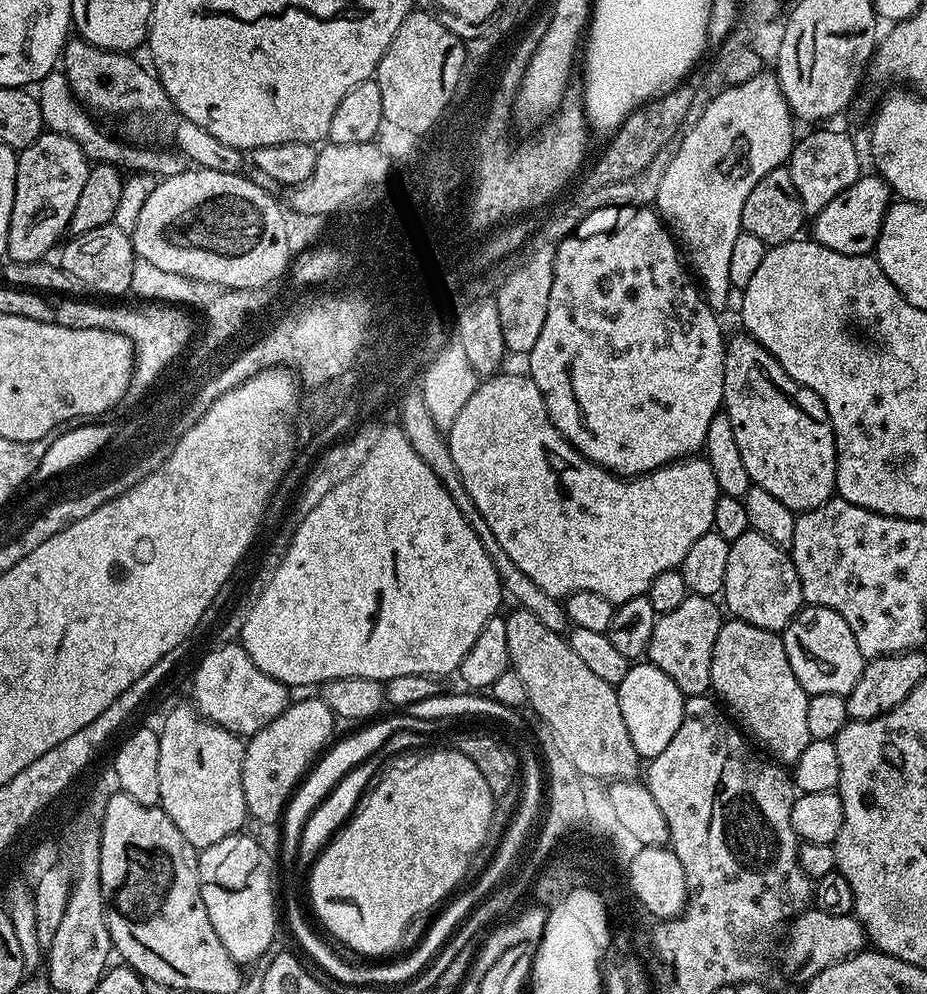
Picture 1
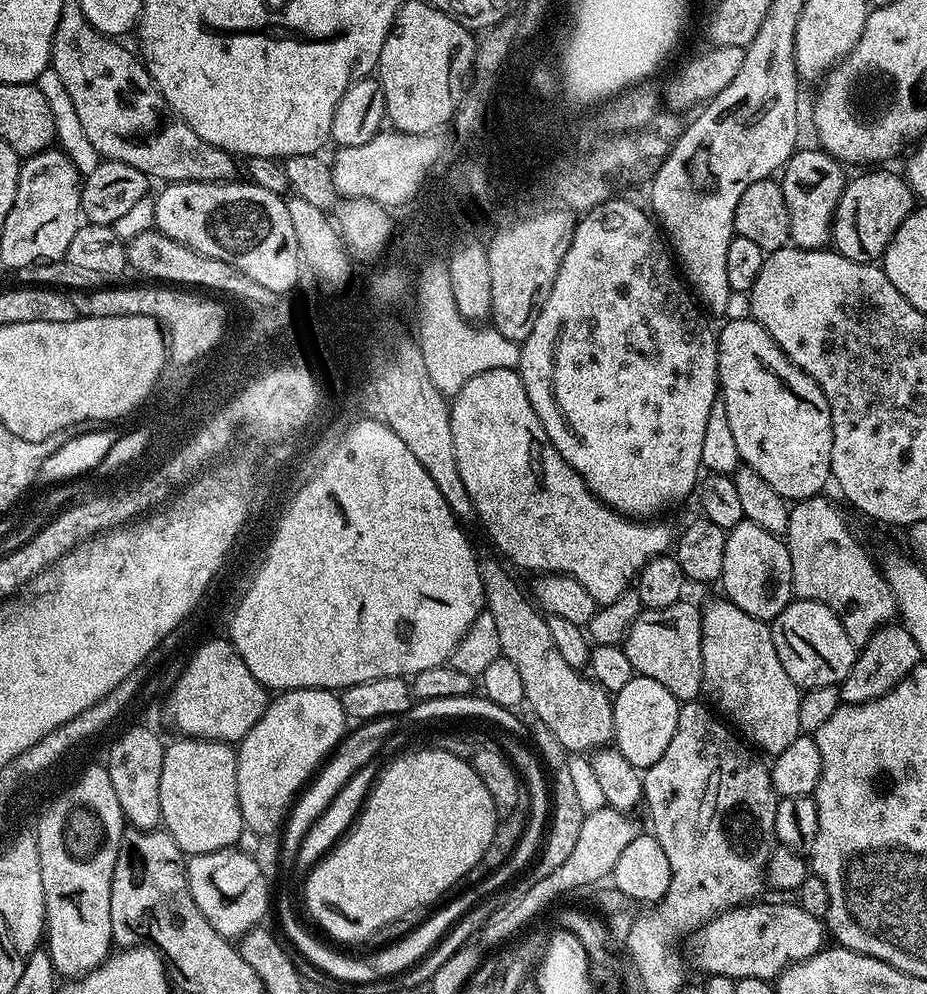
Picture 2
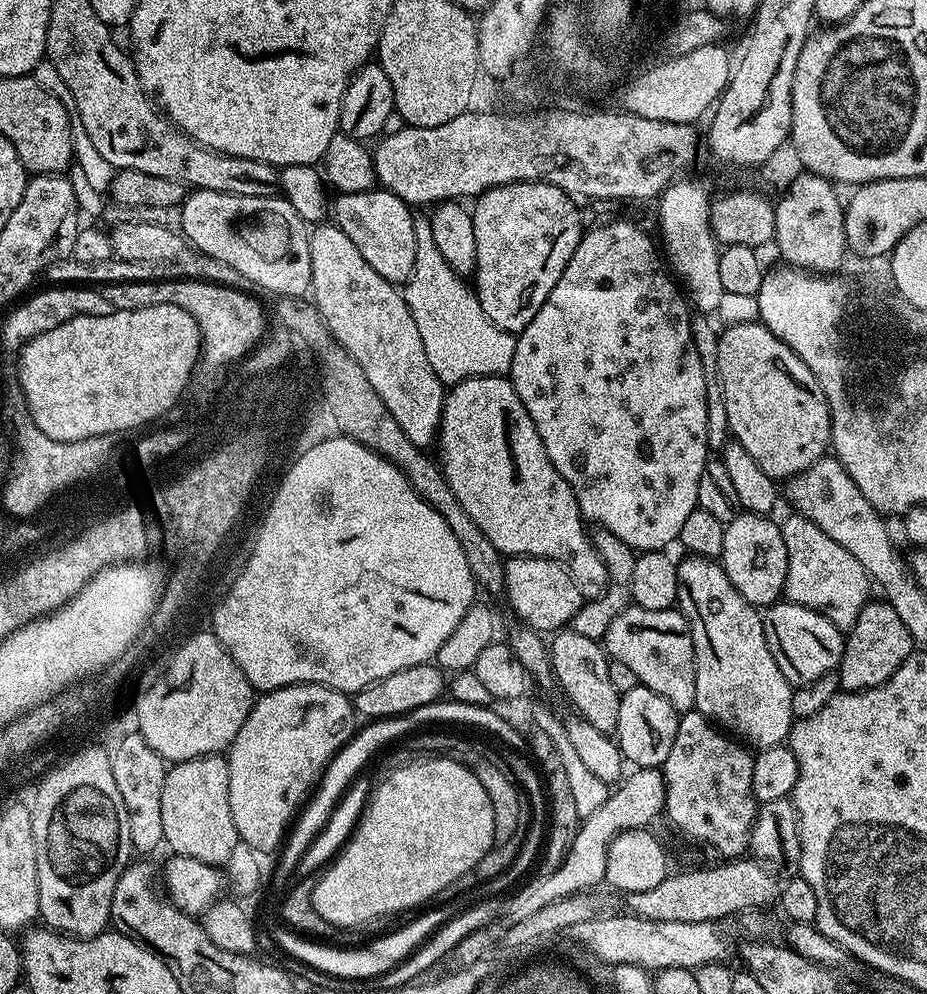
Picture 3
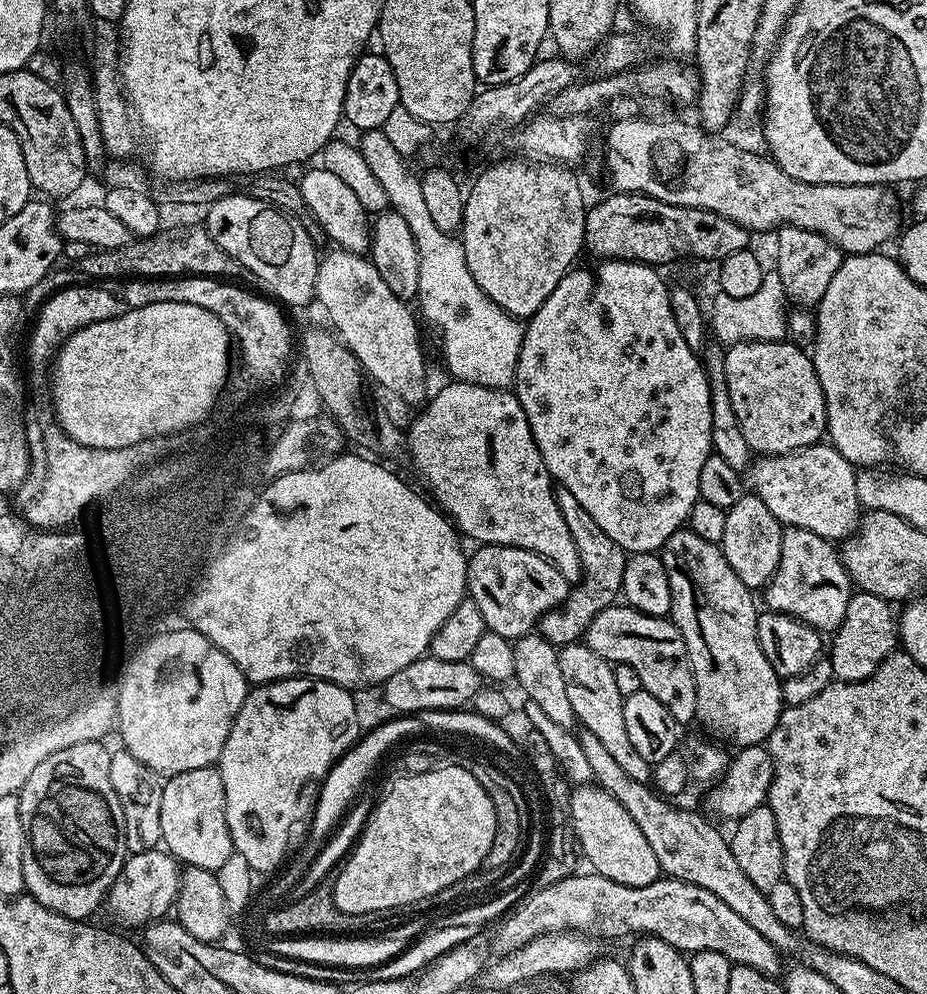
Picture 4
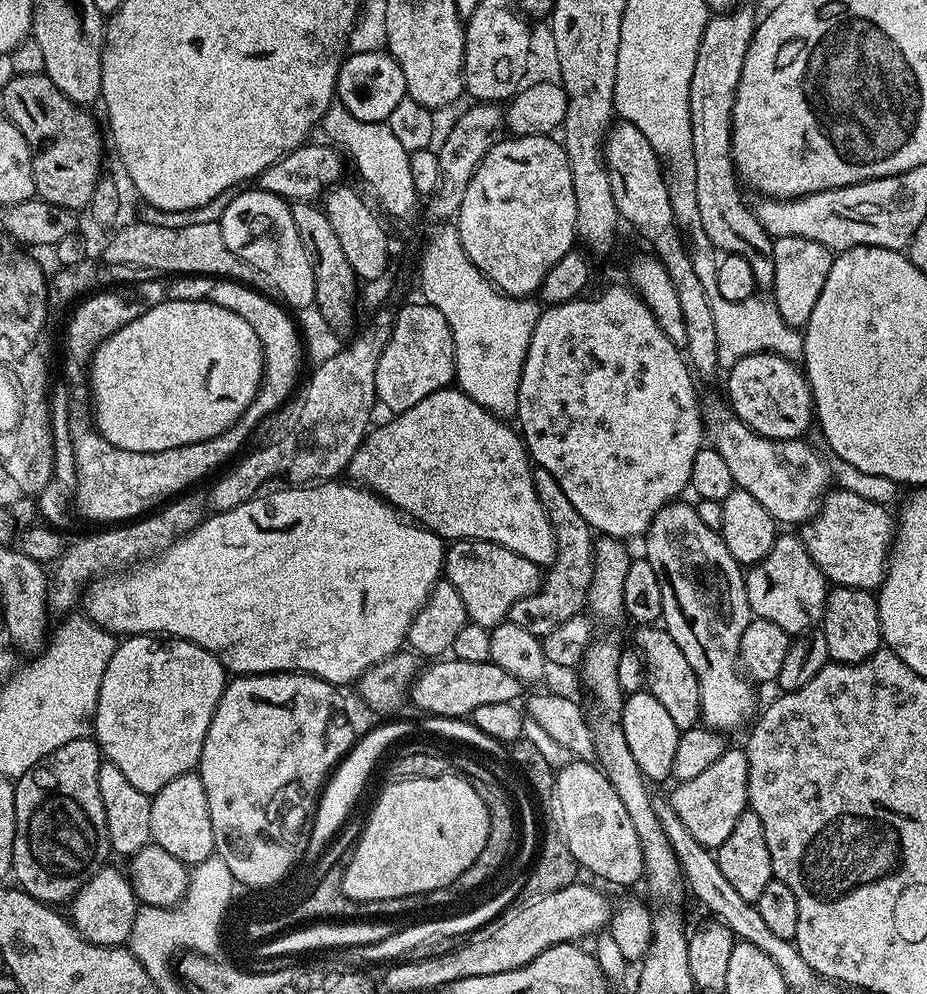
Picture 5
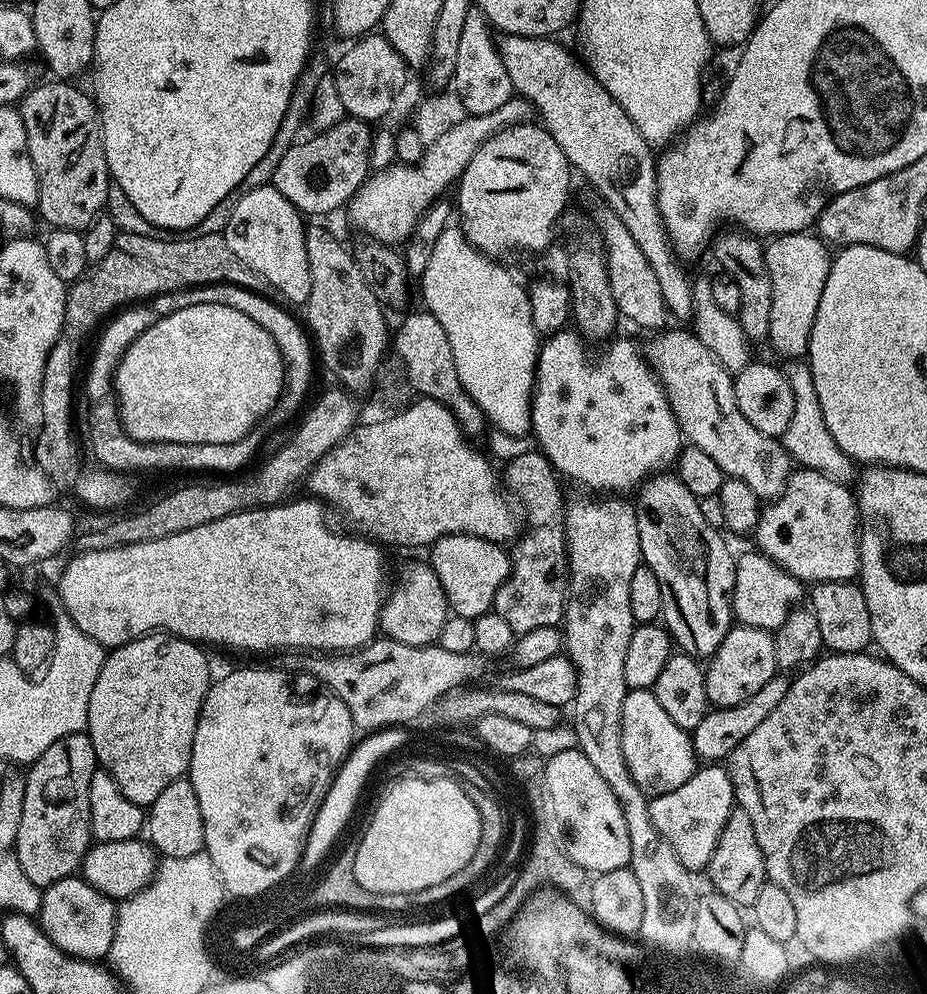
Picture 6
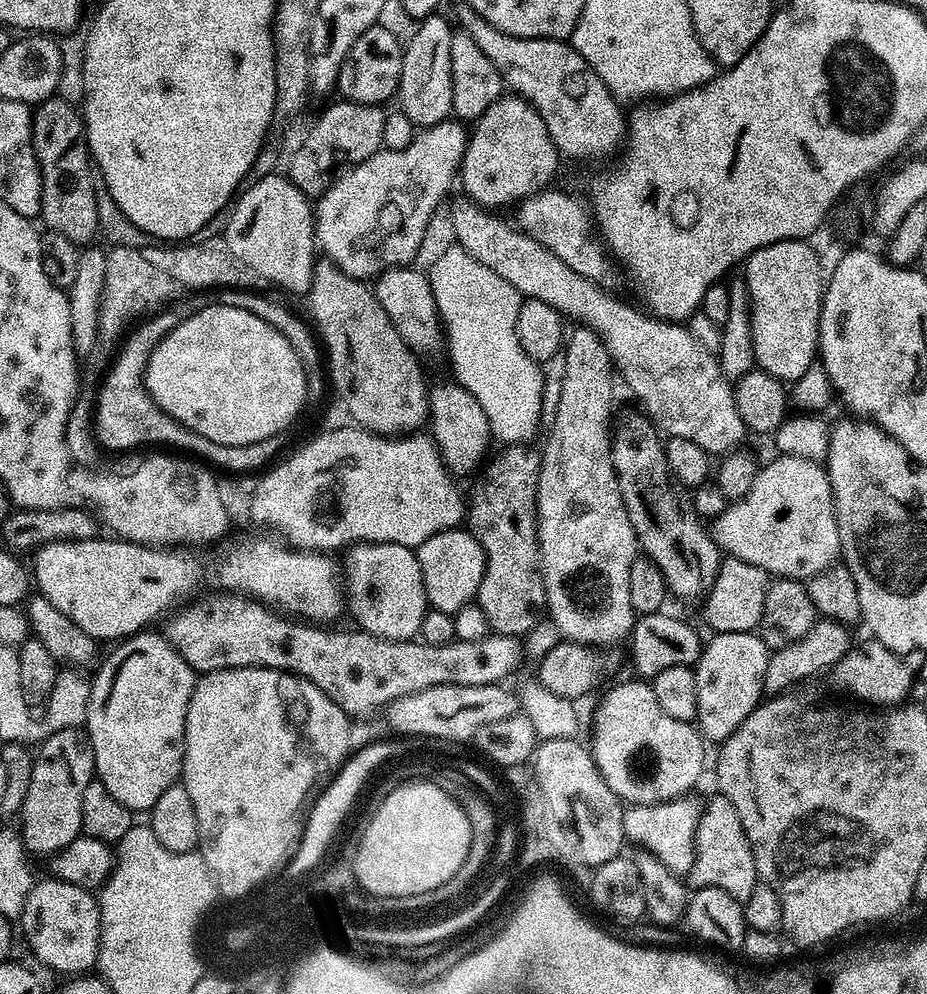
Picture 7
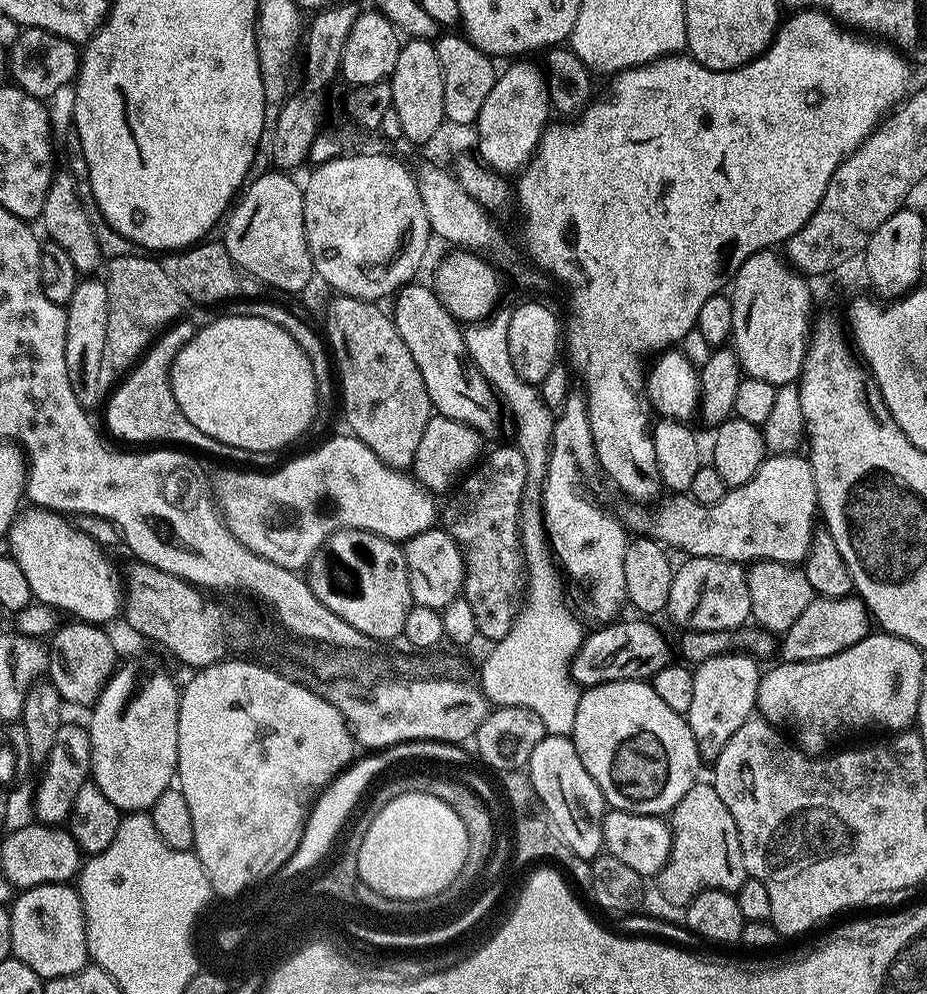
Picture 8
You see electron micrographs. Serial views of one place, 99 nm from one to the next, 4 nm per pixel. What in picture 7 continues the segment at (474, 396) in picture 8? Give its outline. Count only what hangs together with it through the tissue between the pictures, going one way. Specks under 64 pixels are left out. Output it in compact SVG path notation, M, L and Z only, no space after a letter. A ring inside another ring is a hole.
M397 266L388 268L374 280L374 291L382 310L394 322L398 334L409 348L421 357L428 356L431 352L441 351L442 325L440 311L434 302L432 287L427 275L413 266Z

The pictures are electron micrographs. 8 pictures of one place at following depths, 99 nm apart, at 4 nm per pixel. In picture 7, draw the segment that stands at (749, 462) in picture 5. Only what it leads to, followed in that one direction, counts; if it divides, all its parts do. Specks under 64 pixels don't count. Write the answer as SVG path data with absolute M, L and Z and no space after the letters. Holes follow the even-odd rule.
M460 198L456 205L451 206L450 213L456 236L455 243L465 248L474 258L478 258L482 266L494 270L498 278L506 278L506 282L510 282L510 286L514 286L514 290L518 290L521 297L546 302L546 306L554 306L554 310L558 310L561 316L569 321L576 320L572 322L592 328L600 335L619 379L621 376L628 383L629 390L640 399L641 406L645 408L641 409L665 437L686 438L694 442L694 446L702 446L702 450L709 454L727 454L743 445L740 443L743 442L744 436L746 437L746 429L734 402L733 385L722 374L719 359L706 351L701 344L694 342L683 323L659 319L647 311L639 312L638 309L615 300L610 294L611 291L570 270L570 266L566 266L566 262L558 258L558 254L546 250L542 242L534 242L534 238L527 236L509 221L508 225L500 217L503 215L480 207L473 200Z

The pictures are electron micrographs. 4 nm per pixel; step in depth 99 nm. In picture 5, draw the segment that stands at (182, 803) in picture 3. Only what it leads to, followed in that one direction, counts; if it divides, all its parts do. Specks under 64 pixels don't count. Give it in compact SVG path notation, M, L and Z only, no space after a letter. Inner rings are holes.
M187 772L162 786L152 797L150 806L152 843L162 846L166 854L178 858L186 866L206 862L216 852L214 826L210 822L210 802L206 800L206 786L195 772Z

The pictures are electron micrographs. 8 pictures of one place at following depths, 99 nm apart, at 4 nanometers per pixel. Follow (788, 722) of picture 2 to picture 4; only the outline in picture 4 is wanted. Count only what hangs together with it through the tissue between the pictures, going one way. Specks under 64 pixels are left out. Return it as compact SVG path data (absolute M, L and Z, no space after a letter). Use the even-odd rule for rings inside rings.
M687 526L670 534L670 538L658 554L662 558L662 566L666 566L666 578L670 578L672 599L670 619L678 626L686 642L686 650L694 674L698 694L696 711L698 724L708 728L709 734L712 735L709 737L725 745L733 744L733 749L736 750L764 744L768 735L774 730L774 726L778 726L778 718L786 705L780 689L782 678L776 673L774 666L770 666L758 642L756 625L758 607L756 608L755 602L752 601L753 589L746 587L742 578L734 574L719 544L711 544L706 542L706 538L698 538L698 534L691 532Z

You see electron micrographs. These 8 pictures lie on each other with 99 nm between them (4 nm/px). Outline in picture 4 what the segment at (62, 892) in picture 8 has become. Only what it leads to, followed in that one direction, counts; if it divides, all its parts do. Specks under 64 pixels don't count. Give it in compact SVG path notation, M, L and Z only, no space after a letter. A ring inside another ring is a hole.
M159 847L133 852L125 859L122 870L116 875L106 897L106 909L121 924L119 927L143 929L145 926L167 917L173 911L180 887L181 865L175 856Z

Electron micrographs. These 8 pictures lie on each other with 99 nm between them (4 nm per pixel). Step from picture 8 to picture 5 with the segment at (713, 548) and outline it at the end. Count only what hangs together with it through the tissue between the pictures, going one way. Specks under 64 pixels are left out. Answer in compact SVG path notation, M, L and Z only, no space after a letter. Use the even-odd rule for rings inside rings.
M843 490L829 491L820 501L815 516L803 525L802 539L818 570L822 570L833 585L879 589L894 539L894 516L888 511L883 504L875 504Z

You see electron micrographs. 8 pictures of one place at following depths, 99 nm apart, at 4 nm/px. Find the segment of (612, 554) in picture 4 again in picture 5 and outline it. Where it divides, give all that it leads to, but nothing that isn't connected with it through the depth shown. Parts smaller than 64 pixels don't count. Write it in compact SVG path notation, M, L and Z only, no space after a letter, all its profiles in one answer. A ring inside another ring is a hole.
M536 468L536 493L556 529L556 559L547 569L540 589L518 602L508 612L508 619L514 621L522 630L530 630L530 634L541 638L549 636L562 622L581 615L588 603L588 591L596 573L596 558L594 555L594 530L574 510L574 505L566 494L562 494L562 486L545 468Z

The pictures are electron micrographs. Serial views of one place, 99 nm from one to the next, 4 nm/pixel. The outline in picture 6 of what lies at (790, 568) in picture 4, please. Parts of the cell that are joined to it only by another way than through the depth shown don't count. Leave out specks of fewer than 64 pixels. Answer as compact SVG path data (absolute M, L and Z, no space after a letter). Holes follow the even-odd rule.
M751 550L752 552L739 553L736 556L736 581L734 582L734 590L732 591L732 611L733 617L737 616L739 623L746 628L766 628L775 630L782 622L786 622L786 618L792 612L793 608L801 603L800 600L805 599L805 585L798 578L791 576L786 570L782 570L782 566L778 566L771 558L764 555L759 550Z

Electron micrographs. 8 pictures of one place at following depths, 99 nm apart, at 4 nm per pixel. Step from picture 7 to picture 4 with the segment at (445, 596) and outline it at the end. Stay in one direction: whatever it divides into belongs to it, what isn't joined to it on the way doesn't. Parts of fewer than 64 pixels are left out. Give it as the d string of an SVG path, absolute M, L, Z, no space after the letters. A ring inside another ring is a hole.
M481 544L476 553L468 556L468 591L467 599L478 606L482 614L485 629L494 634L502 634L502 638L513 642L522 636L529 635L539 625L547 612L557 608L565 600L570 591L570 582L545 557L530 550L522 550L514 546L501 544Z

